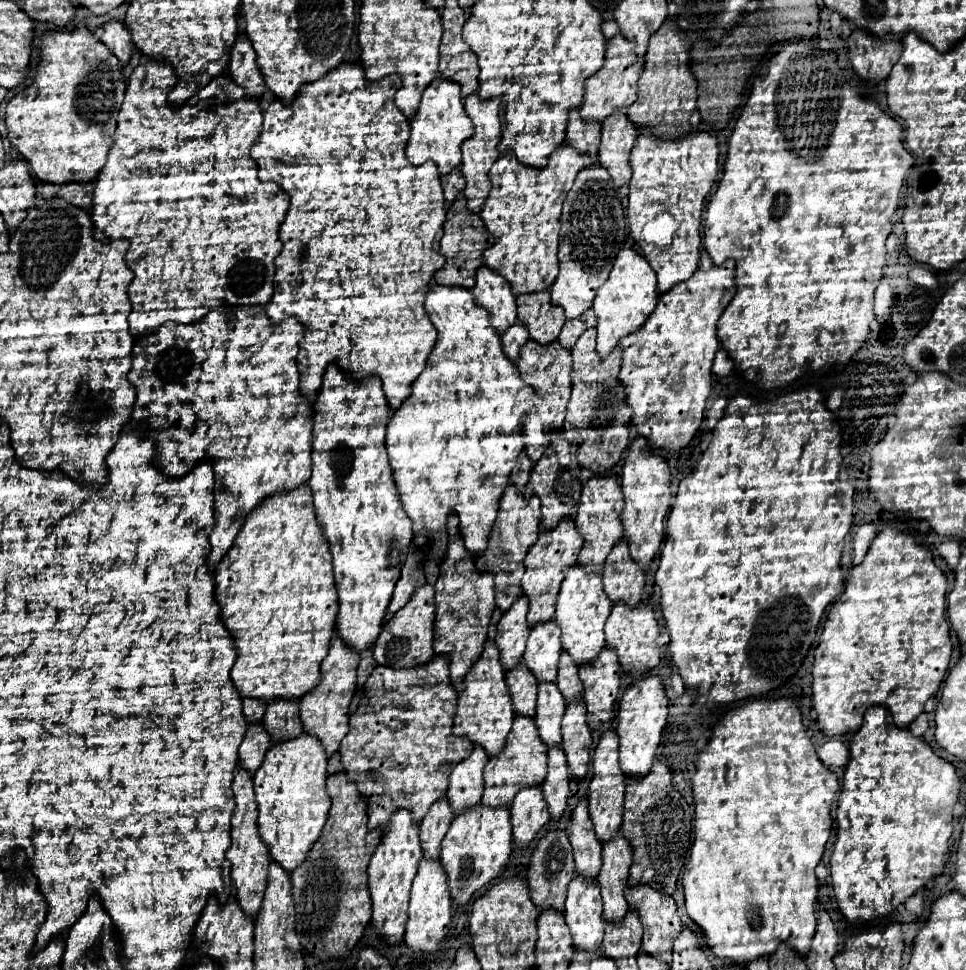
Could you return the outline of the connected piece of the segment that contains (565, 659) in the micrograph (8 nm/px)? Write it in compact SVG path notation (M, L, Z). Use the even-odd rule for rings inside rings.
M562 652L560 654L560 664L558 664L558 688L564 694L566 702L582 696L582 684L578 678L578 666L572 664L572 658Z

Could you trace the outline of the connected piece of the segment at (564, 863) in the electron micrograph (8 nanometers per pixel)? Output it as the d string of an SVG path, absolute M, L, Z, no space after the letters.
M550 830L544 838L540 838L530 864L528 864L528 886L530 898L538 910L544 908L558 908L564 910L566 900L566 886L574 876L574 858L572 858L572 844L566 830Z

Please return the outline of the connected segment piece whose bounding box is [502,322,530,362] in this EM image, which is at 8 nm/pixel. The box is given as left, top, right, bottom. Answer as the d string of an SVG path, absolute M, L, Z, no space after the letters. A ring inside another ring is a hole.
M516 322L512 328L508 328L504 334L502 334L502 348L504 348L504 354L510 356L510 360L514 362L518 358L518 352L522 348L524 342L528 342L528 330L524 328L524 324Z

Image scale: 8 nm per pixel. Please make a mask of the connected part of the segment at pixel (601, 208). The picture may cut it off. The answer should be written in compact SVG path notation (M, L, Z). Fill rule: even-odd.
M596 164L578 172L572 190L566 196L560 222L560 274L556 278L556 284L552 284L550 294L552 304L562 306L566 318L576 318L592 306L596 290L608 280L616 252L624 244L626 214L606 168L600 168Z

